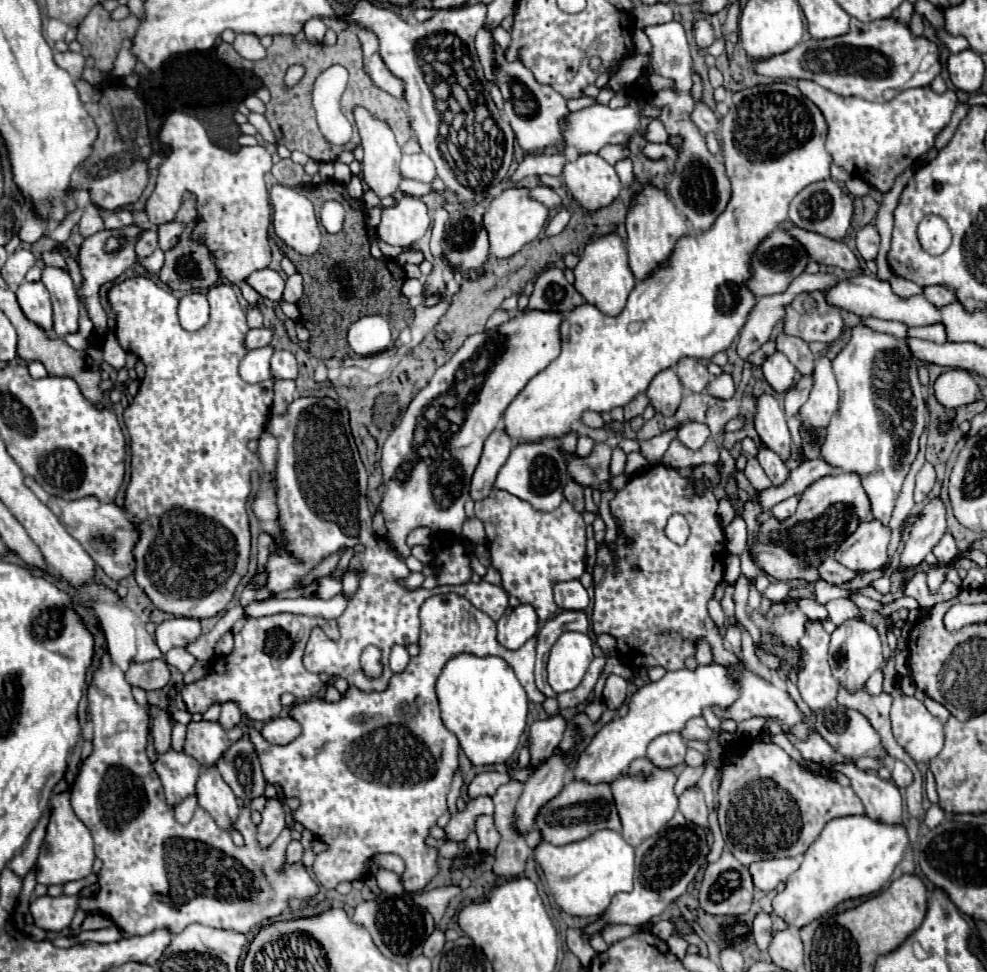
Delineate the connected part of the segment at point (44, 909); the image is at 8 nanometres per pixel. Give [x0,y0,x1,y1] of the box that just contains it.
[30,883,98,931]

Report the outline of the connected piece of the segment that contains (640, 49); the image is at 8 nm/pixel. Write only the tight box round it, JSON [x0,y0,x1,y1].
[634,29,652,55]

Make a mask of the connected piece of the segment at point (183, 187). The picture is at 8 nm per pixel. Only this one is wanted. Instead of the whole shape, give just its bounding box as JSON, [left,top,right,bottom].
[146,113,272,306]

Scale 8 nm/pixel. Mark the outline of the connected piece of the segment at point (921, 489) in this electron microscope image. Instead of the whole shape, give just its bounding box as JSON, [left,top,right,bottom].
[914,461,936,503]

